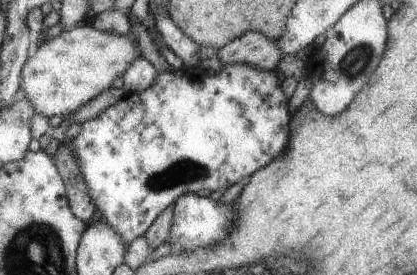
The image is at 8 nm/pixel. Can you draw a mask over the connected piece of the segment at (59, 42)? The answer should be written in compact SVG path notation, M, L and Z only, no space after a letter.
M81 23L69 31L61 30L59 35L52 39L43 39L41 45L35 49L35 53L25 60L20 71L19 96L31 99L31 107L35 109L35 114L39 113L47 118L59 114L67 116L87 101L95 99L103 89L111 86L117 77L123 75L129 61L133 61L135 57L139 56L136 41L129 33L126 35L103 33L93 29L92 26Z

